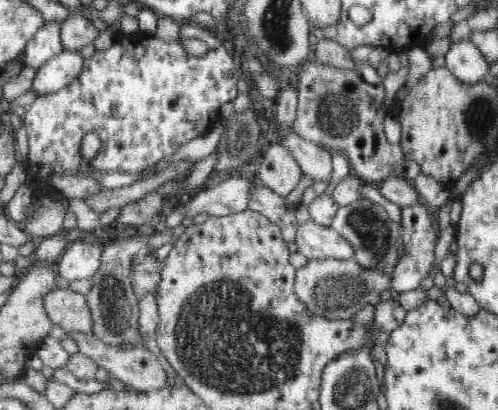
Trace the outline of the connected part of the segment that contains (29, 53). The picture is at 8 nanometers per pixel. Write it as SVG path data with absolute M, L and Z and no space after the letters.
M46 22L25 45L25 64L22 66L38 69L47 60L64 51L61 40L62 26L59 22Z

